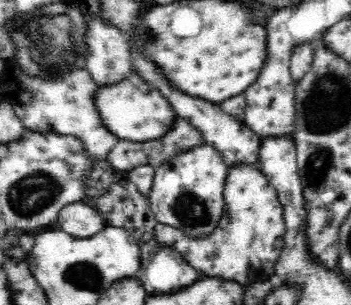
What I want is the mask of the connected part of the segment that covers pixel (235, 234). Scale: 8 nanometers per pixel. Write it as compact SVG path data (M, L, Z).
M255 164L229 167L224 187L224 219L209 239L190 239L181 230L157 223L155 238L161 244L175 248L186 262L203 276L231 280L247 286L251 282L274 278L277 260L285 249L286 223L278 191Z

